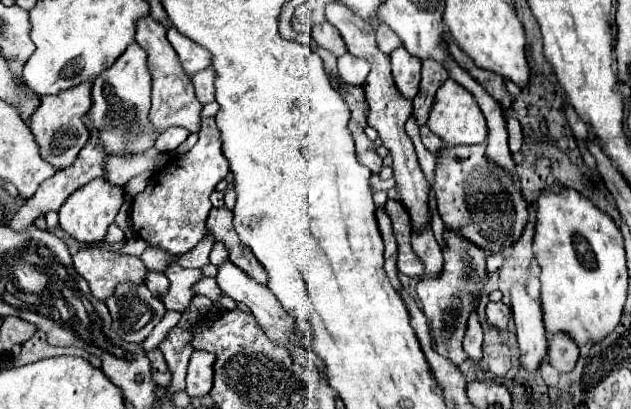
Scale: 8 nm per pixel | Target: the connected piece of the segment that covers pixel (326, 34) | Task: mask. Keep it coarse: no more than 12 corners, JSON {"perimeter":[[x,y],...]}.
{"perimeter":[[329,22],[313,26],[321,48],[343,56],[347,52],[339,30]]}

